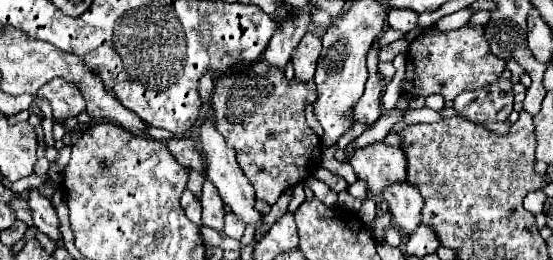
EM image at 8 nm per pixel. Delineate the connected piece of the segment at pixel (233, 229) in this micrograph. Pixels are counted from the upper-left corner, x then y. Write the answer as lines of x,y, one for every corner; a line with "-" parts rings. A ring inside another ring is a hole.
232,212
226,214
226,226
224,226
224,234
226,234
226,236
240,240
242,234
244,234
244,228
246,228
246,224
238,222
238,218
234,218

